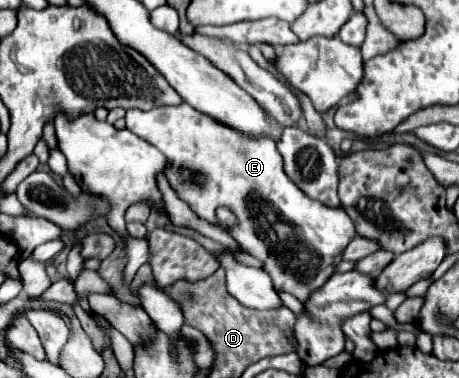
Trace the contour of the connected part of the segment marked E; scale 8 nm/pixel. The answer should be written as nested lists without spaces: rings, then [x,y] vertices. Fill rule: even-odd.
[[[187,102],[181,106],[161,106],[149,112],[129,110],[125,128],[151,142],[169,160],[169,184],[191,206],[191,210],[209,222],[215,220],[217,206],[229,206],[239,218],[239,226],[229,234],[251,256],[265,262],[275,290],[285,290],[301,302],[334,273],[343,250],[355,237],[355,226],[343,208],[331,208],[311,200],[283,172],[281,154],[269,138],[253,142],[227,126],[215,124],[213,118],[193,110]],[[179,168],[205,176],[203,184],[181,176]]]

